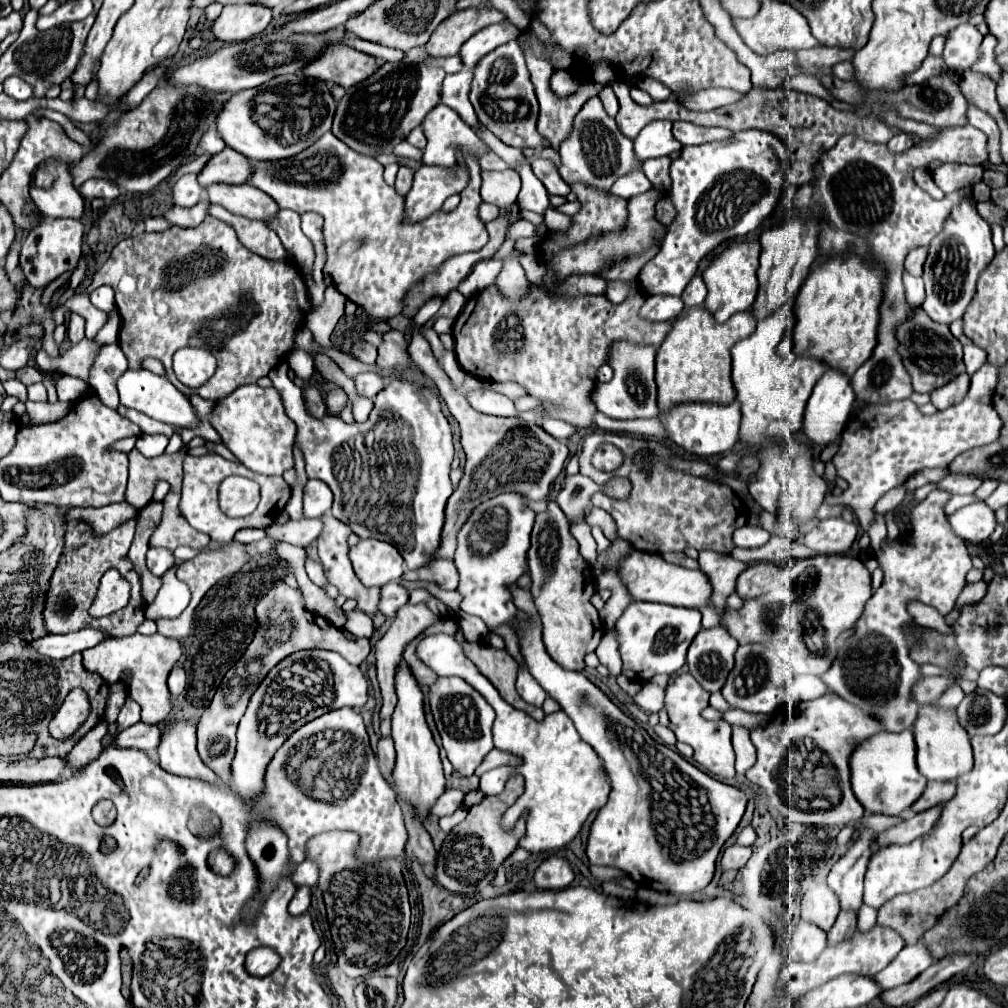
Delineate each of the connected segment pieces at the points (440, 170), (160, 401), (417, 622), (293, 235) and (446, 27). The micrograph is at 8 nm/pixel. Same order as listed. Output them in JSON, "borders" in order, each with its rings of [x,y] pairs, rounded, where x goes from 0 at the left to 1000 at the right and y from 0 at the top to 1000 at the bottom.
{"borders":[[[[419,163],[411,173],[409,188],[403,192],[403,216],[415,220],[437,208],[440,198],[456,192],[466,179],[462,163],[450,165],[425,165]]],[[[125,367],[119,375],[117,375],[117,389],[119,389],[119,399],[127,405],[135,405],[143,411],[147,411],[153,417],[159,417],[163,421],[169,421],[173,425],[190,425],[198,419],[198,415],[194,413],[192,403],[188,401],[187,393],[183,393],[173,381],[169,381],[163,373],[157,373],[149,367]]],[[[403,599],[395,605],[393,615],[389,617],[387,625],[377,633],[377,637],[373,639],[373,665],[375,665],[375,679],[377,679],[377,687],[379,687],[379,702],[377,702],[377,712],[383,714],[389,710],[391,700],[393,700],[393,687],[391,687],[391,665],[395,661],[395,657],[399,655],[399,645],[401,641],[411,635],[413,631],[417,631],[425,621],[429,621],[435,615],[433,609],[429,609],[423,599]]],[[[278,208],[264,220],[264,224],[276,232],[282,246],[294,254],[296,262],[300,262],[300,268],[306,266],[310,270],[312,246],[310,240],[298,228],[298,212],[290,208]]],[[[460,10],[442,18],[429,34],[423,44],[423,50],[429,56],[450,56],[456,52],[456,46],[474,30],[500,20],[498,12],[492,10]]]]}

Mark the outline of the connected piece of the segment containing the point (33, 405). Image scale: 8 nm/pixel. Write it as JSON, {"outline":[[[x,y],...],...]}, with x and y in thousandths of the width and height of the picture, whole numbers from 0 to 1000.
{"outline":[[[26,397],[26,409],[30,411],[30,421],[44,421],[44,419],[54,419],[58,415],[63,415],[69,407],[69,399],[30,399]]]}

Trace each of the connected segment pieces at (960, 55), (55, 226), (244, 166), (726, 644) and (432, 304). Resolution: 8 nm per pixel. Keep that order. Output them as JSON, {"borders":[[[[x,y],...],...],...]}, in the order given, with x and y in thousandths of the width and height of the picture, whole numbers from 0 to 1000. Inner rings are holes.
{"borders":[[[[952,24],[938,34],[937,44],[937,62],[940,67],[958,69],[970,58],[970,46],[974,42],[974,34],[964,24]]],[[[44,216],[36,226],[30,228],[22,242],[20,250],[20,266],[34,286],[46,286],[52,278],[75,266],[77,256],[81,254],[81,236],[83,236],[83,222],[79,218],[52,218]]],[[[222,147],[218,153],[210,155],[202,169],[196,173],[198,185],[206,187],[208,183],[222,181],[222,183],[242,183],[250,171],[250,159],[234,153],[230,147]]],[[[708,621],[704,625],[694,625],[681,651],[685,669],[698,681],[698,685],[714,685],[728,661],[730,643],[732,637],[718,623]]],[[[427,296],[427,298],[415,308],[415,312],[411,313],[411,321],[413,321],[413,323],[421,323],[421,321],[435,310],[438,298],[440,298],[440,296]]]]}

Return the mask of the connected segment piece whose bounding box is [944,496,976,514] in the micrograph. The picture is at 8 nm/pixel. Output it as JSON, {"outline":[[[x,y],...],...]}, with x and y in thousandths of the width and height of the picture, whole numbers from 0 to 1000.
{"outline":[[[944,492],[944,494],[937,500],[937,508],[938,508],[938,510],[944,510],[944,508],[948,508],[950,504],[954,504],[954,502],[958,502],[958,500],[966,498],[966,496],[968,496],[966,492]]]}

